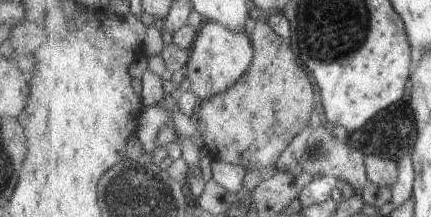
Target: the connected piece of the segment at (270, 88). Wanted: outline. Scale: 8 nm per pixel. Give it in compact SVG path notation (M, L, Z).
M263 19L256 22L251 36L255 58L247 73L243 74L231 88L210 99L199 101L198 111L195 113L204 146L209 148L215 158L247 168L245 186L242 189L242 193L246 194L252 192L261 181L278 173L279 157L292 143L293 138L309 124L311 112L315 108L315 88L303 66L297 62L297 56L287 41L276 34L274 28Z

